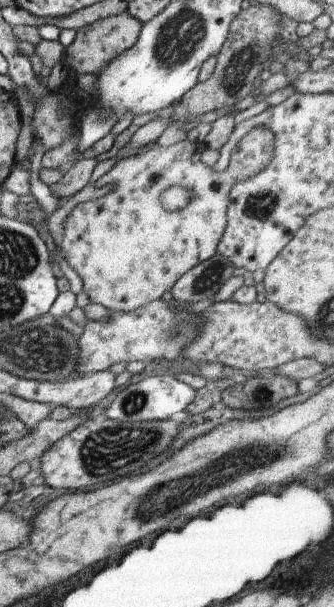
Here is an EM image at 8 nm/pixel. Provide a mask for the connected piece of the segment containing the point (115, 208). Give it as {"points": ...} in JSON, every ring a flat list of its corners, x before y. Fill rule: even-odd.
{"points":[[264,125,250,129,232,149,229,165,223,172,215,172,200,161,204,145,196,141,184,139,167,147,150,144,118,161,110,171,95,180,96,188,112,188,95,200,80,200,70,210,58,244,62,258,82,281,81,289,89,302,114,313,136,311,169,291,181,274,214,255,227,224,229,190,238,180,248,179,265,170,275,152,274,137,274,133],[169,186,185,188,190,195,184,208,171,213,165,211,159,201,160,193]]}

